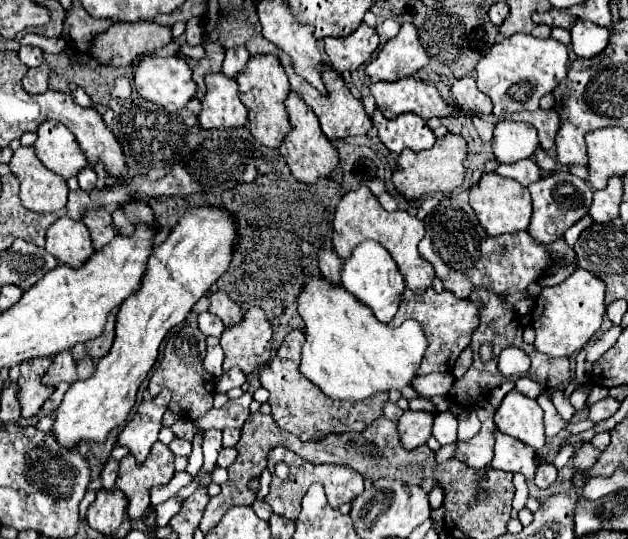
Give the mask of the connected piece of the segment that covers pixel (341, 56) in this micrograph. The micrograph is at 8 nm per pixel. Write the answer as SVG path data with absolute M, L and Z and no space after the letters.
M361 24L353 34L345 38L325 38L325 54L329 56L329 64L337 72L353 72L367 60L371 60L373 52L379 46L379 36L367 24Z

